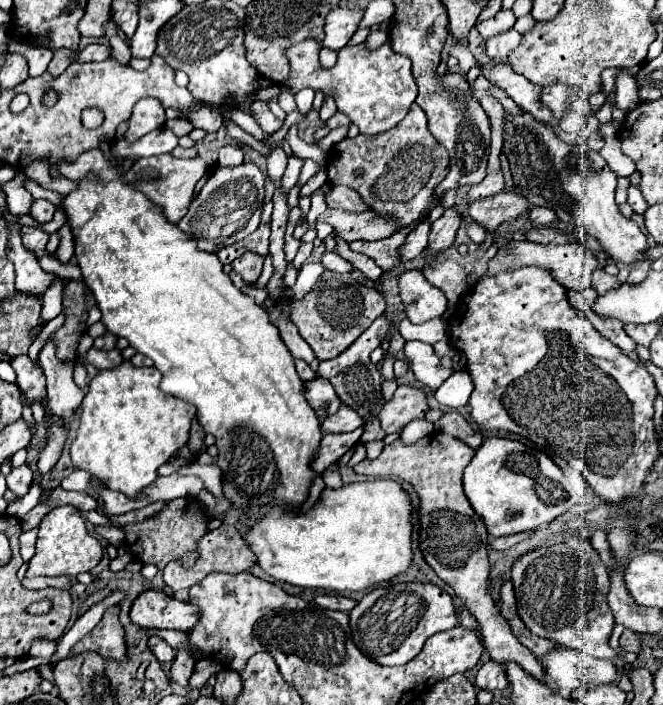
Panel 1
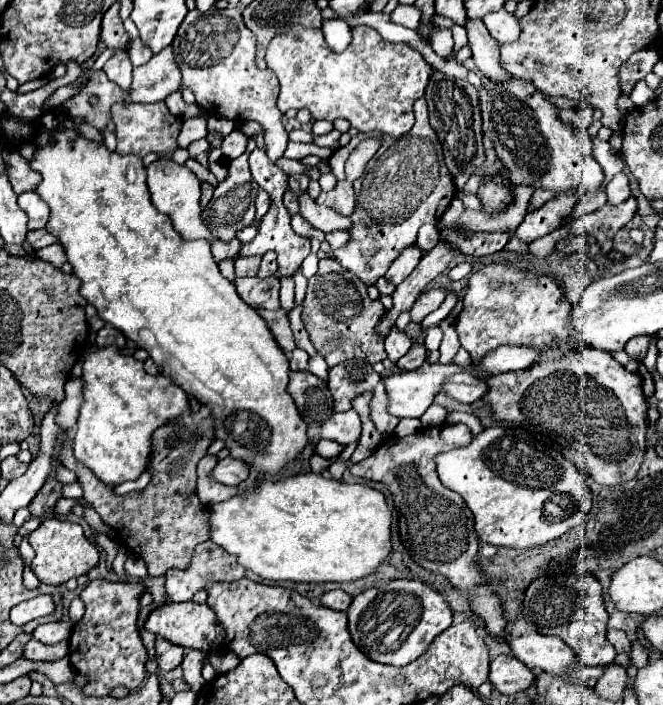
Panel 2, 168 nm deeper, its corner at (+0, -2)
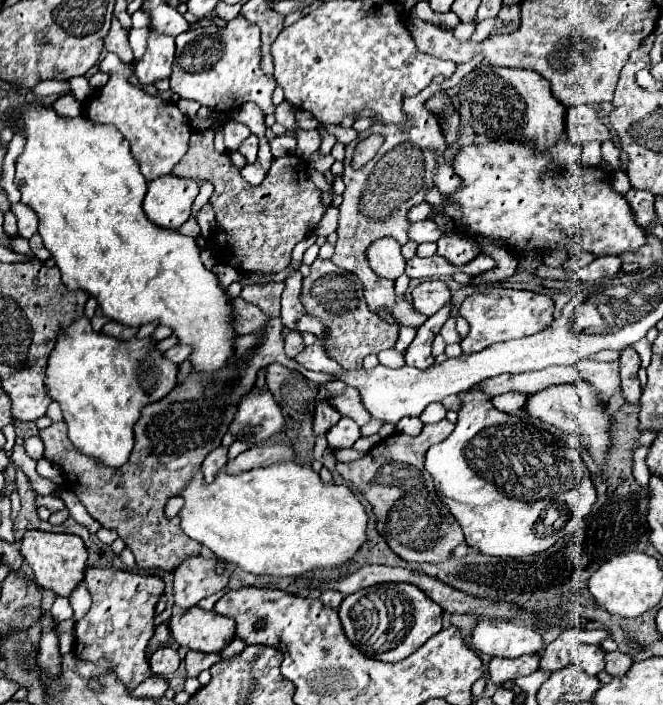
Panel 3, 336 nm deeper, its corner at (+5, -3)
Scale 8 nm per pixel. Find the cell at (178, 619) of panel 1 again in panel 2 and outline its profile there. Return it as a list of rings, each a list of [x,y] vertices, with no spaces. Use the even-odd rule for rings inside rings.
[[[166,601],[162,607],[154,609],[144,627],[154,633],[154,635],[160,635],[164,639],[168,639],[170,643],[176,643],[176,645],[182,645],[182,647],[188,647],[188,649],[202,649],[202,651],[212,651],[214,647],[220,645],[220,641],[224,639],[224,629],[220,627],[220,623],[216,621],[216,615],[214,611],[204,603],[194,603],[194,601],[184,601],[184,603],[172,603],[172,601]]]

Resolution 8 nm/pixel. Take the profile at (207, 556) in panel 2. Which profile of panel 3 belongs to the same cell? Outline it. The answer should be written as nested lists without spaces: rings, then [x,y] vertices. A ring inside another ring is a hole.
[[[207,556],[187,558],[175,570],[175,606],[187,610],[197,606],[203,598],[223,590],[231,580],[233,570],[227,566],[223,574],[215,572],[215,560]]]

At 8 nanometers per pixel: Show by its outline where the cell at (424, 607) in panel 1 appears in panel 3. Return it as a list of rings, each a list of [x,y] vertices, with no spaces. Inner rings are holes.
[[[377,584],[377,586],[369,586],[365,590],[359,590],[355,594],[349,594],[339,608],[339,618],[345,630],[345,636],[349,638],[349,642],[361,650],[367,658],[375,658],[375,660],[383,660],[383,662],[401,662],[407,656],[411,656],[419,646],[423,646],[433,634],[441,632],[441,606],[433,600],[429,600],[429,596],[425,596],[423,590],[419,590],[413,584]]]

